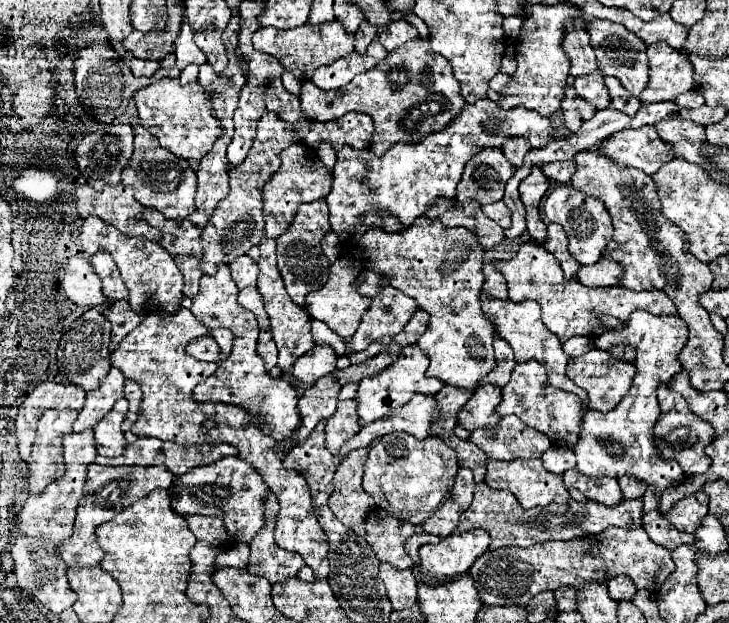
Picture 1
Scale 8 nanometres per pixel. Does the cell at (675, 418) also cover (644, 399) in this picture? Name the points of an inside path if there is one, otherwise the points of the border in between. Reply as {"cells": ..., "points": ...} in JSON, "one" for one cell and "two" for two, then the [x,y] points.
{"cells":"two","points":[[667,383],[661,384],[656,393],[660,406],[660,416],[653,428],[653,440],[658,450],[658,457],[666,461],[677,461],[684,473]]}

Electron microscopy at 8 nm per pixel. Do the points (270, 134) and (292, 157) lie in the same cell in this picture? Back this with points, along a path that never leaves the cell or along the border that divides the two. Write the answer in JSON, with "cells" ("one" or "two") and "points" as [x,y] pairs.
{"cells":"two","points":[[265,232],[262,189],[279,171],[282,164],[281,152],[293,144],[302,143]]}

